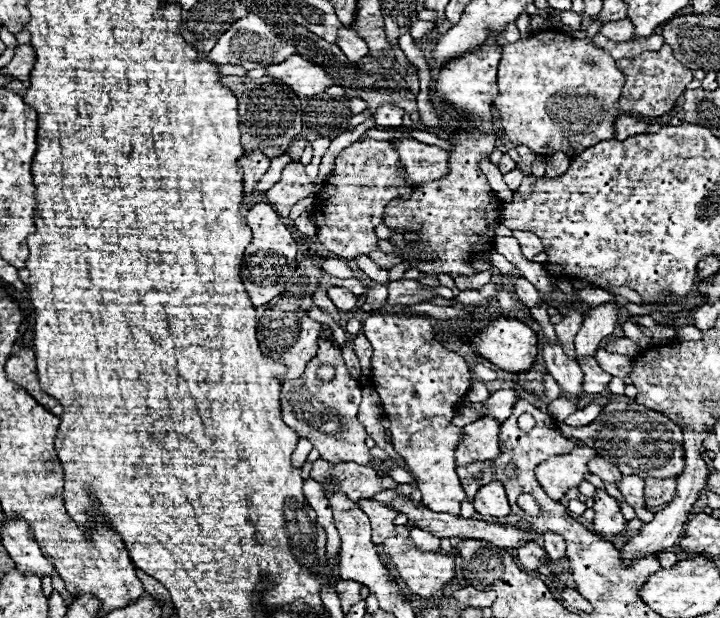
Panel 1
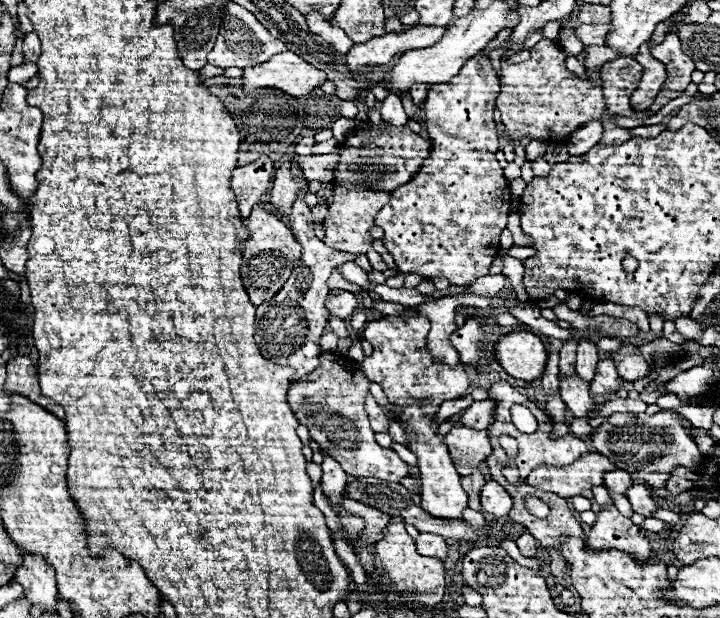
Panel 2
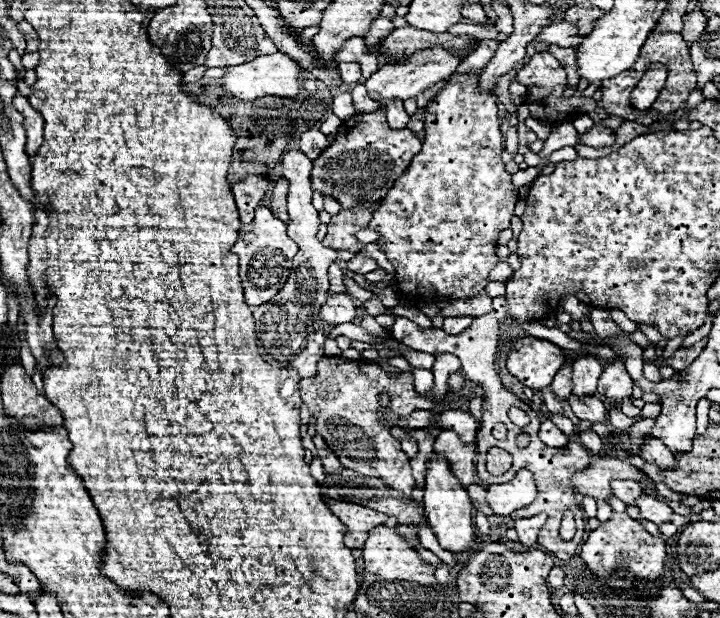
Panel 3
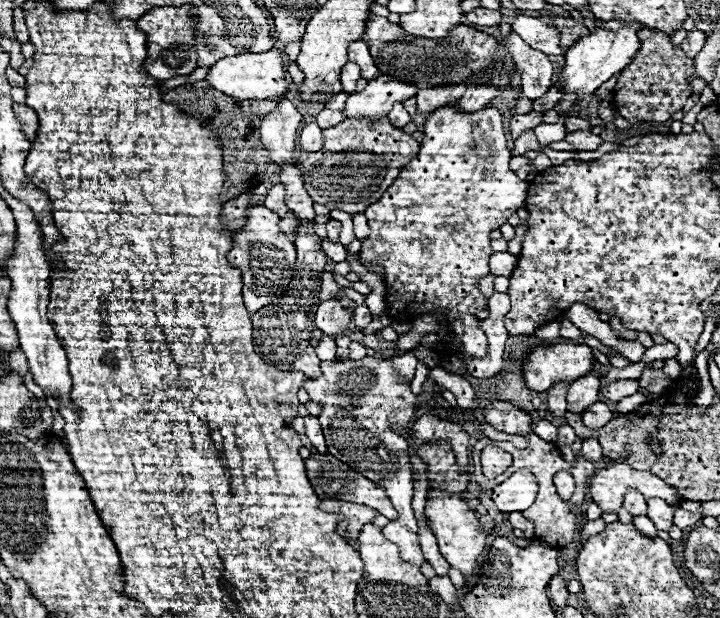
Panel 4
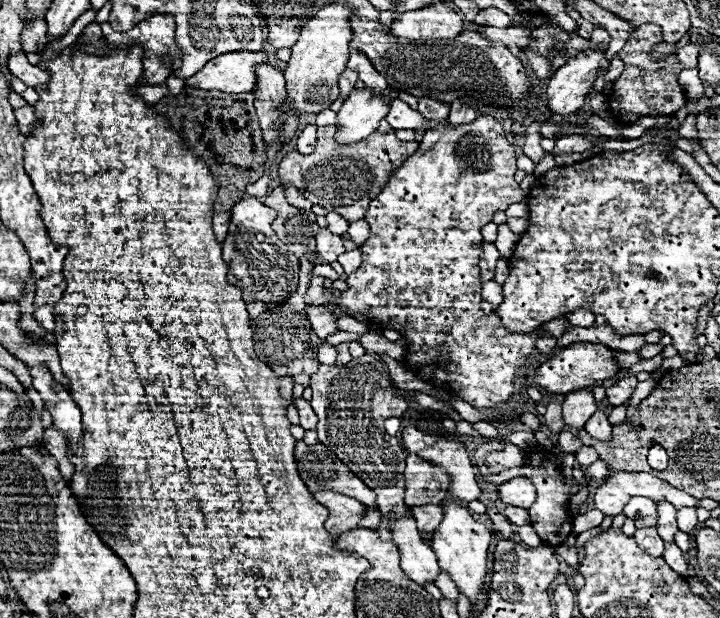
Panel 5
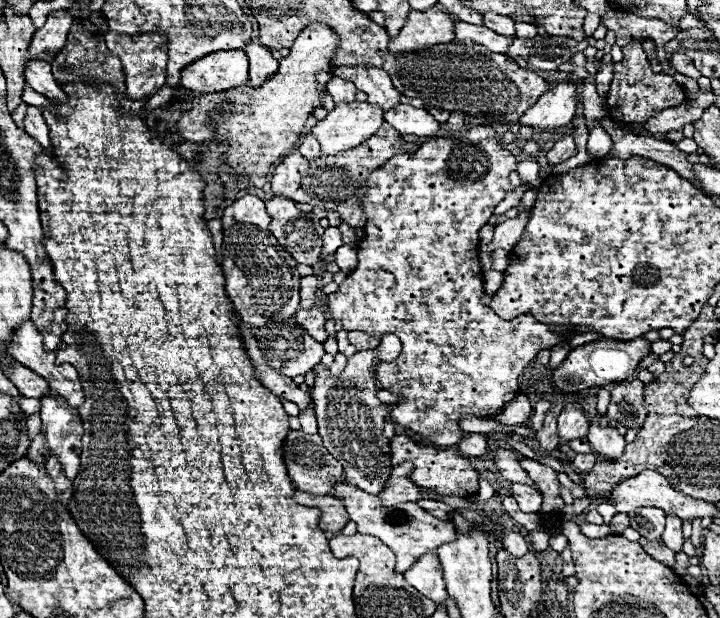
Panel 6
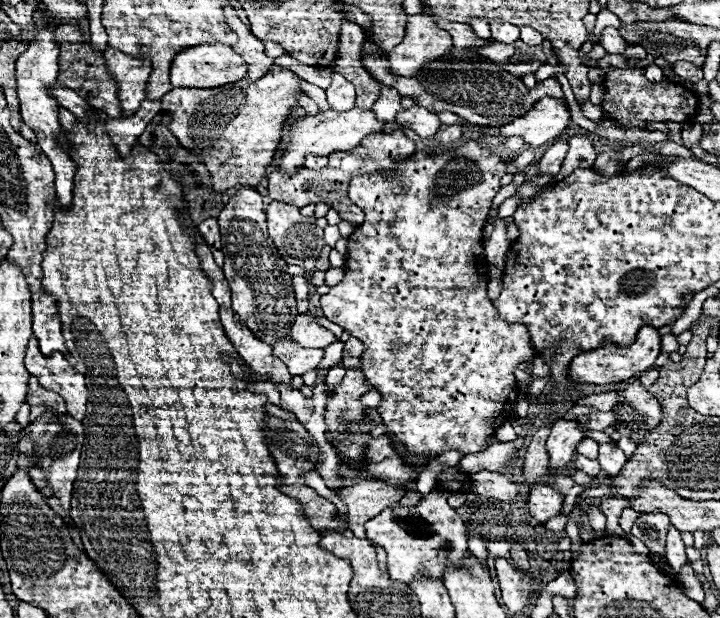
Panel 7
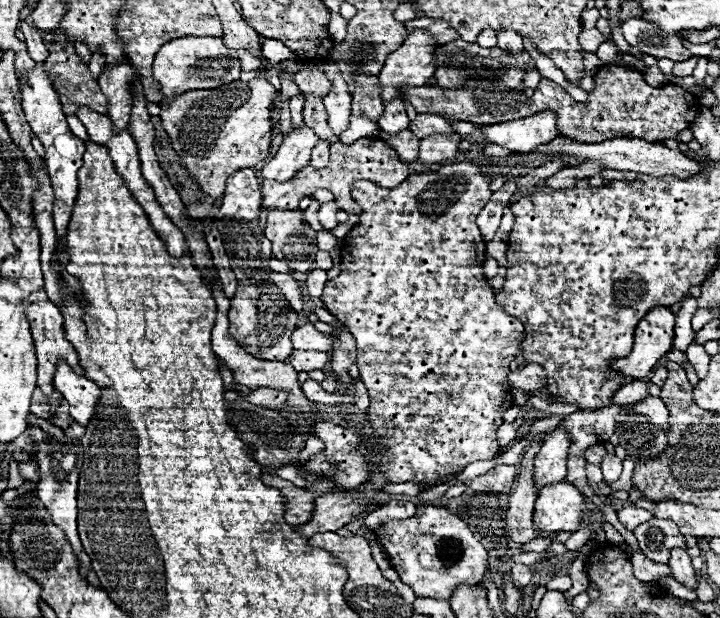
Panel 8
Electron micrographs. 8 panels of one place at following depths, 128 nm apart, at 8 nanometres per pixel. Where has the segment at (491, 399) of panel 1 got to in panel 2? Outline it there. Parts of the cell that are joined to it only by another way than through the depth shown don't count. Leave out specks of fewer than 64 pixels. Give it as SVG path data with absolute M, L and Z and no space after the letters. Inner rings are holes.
M490 398L484 402L474 402L460 414L458 424L464 424L466 428L486 430L486 426L492 422L492 412L494 412L494 402Z

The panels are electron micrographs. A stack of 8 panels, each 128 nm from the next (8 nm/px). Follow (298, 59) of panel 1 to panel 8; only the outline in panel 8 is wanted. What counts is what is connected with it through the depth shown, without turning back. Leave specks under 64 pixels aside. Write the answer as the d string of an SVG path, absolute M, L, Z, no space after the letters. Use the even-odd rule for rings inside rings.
M184 36L184 38L170 40L162 44L152 66L152 78L160 86L162 104L164 100L178 96L180 92L218 88L220 84L238 80L240 72L242 70L236 52L232 48L226 48L222 44L222 38L214 38L214 36Z

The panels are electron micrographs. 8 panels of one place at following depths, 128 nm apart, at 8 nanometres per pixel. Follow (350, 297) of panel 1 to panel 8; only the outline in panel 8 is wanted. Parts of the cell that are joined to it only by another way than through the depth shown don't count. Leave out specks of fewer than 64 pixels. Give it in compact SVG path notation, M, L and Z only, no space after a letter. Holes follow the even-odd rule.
M310 322L296 328L292 334L294 350L316 350L316 352L328 352L332 350L332 336L318 332Z

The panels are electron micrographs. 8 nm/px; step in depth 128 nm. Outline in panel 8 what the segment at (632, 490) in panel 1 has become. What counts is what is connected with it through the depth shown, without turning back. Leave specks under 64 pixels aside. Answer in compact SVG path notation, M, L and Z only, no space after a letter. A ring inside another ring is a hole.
M672 548L670 554L672 554L672 556L670 556L668 566L670 566L670 570L672 570L672 576L674 576L684 588L696 592L696 590L698 590L698 578L696 578L696 574L694 574L694 568L692 568L692 564L690 564L690 556L686 554L686 550L684 550L684 548Z

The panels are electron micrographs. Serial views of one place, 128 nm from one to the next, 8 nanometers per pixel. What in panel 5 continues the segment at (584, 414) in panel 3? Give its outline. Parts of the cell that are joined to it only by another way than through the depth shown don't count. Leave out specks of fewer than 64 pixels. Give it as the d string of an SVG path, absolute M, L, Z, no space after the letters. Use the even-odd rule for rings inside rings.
M600 410L588 420L584 430L596 440L612 440L612 426L608 422L608 416L604 412L600 412Z

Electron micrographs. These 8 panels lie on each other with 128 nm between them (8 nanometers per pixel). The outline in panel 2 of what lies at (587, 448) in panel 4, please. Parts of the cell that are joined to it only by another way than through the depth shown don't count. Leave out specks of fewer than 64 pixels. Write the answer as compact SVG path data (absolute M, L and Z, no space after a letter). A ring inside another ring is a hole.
M574 418L574 420L570 422L570 430L572 430L574 436L588 440L588 438L592 436L592 430L594 430L594 428L590 426L590 420L586 420L586 418Z

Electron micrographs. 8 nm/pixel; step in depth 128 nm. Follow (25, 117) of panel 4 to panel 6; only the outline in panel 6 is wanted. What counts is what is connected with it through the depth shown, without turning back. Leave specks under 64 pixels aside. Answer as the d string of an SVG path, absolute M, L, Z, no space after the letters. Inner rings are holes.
M28 106L28 112L26 112L26 118L24 118L24 124L26 124L26 132L42 144L42 148L46 148L50 152L50 138L48 138L48 126L42 118L42 110L36 108L36 106Z

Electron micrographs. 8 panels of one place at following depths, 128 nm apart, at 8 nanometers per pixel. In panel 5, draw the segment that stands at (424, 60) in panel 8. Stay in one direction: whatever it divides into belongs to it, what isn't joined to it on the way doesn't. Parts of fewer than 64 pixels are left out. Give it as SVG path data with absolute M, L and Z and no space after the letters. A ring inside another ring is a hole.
M446 2L404 12L392 24L392 36L406 40L456 38L464 30L464 20Z

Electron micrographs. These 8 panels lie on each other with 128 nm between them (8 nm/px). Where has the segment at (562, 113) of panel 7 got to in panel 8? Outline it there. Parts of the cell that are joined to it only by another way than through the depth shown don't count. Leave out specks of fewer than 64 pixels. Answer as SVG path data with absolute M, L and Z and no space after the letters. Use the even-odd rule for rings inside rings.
M538 112L528 118L482 126L482 138L486 142L514 152L532 152L536 146L548 144L556 136L556 116L552 112Z

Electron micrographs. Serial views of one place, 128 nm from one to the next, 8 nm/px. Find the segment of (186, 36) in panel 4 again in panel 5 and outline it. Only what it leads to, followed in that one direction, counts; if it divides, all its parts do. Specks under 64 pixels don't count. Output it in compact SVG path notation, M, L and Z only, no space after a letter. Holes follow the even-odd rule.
M152 16L150 20L140 22L138 26L134 26L128 32L112 32L108 36L108 42L116 44L118 48L122 48L122 44L138 42L144 50L144 76L140 78L140 84L156 86L156 84L164 84L166 78L182 64L182 52L174 44L174 30L176 30L176 24L174 24L172 16Z

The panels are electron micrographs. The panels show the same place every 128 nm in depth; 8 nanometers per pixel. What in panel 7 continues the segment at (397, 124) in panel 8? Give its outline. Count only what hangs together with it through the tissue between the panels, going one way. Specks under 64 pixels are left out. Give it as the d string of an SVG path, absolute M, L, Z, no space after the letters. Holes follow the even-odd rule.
M382 86L382 88L380 88L380 98L376 100L372 112L374 112L376 118L382 120L382 122L394 122L394 120L396 120L396 114L402 110L400 100L402 100L402 96L400 96L394 88Z

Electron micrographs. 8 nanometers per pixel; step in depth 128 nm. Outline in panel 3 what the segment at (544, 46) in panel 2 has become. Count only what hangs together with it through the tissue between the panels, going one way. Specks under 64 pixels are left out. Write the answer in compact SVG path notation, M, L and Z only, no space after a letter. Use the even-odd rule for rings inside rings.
M540 52L534 54L530 58L530 62L516 74L516 80L520 84L524 84L528 88L528 108L530 108L530 116L546 122L546 124L558 124L558 122L570 122L580 114L588 114L596 108L596 100L584 100L580 92L574 92L570 98L562 98L566 86L566 72L562 68L562 64L548 52Z

